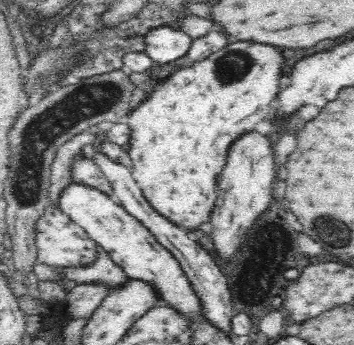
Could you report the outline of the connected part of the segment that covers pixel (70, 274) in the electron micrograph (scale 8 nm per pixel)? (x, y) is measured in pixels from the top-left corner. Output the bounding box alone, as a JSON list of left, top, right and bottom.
[54,244,130,290]

